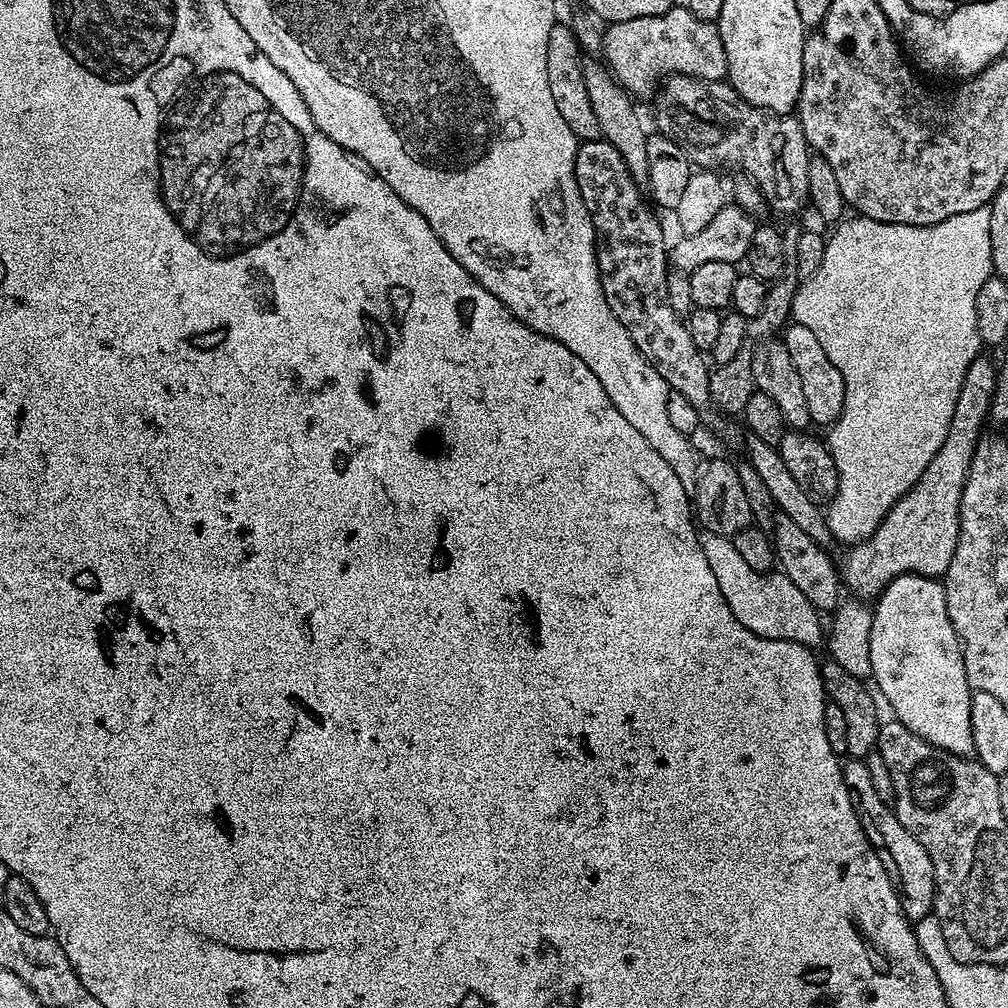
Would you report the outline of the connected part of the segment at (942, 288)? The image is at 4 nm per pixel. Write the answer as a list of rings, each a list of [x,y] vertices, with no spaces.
[[[987,206],[970,210],[966,214],[954,214],[937,224],[922,226],[887,224],[862,215],[857,215],[856,220],[848,219],[841,219],[835,225],[837,228],[832,238],[830,236],[825,239],[822,266],[818,266],[818,270],[814,270],[814,274],[801,283],[797,293],[794,294],[791,312],[791,319],[813,332],[822,350],[826,350],[826,358],[830,358],[830,362],[838,366],[838,374],[842,374],[842,382],[846,390],[846,396],[842,402],[842,414],[827,429],[828,440],[826,439],[826,447],[830,450],[834,458],[834,466],[838,470],[838,490],[826,508],[828,531],[833,541],[841,540],[844,546],[861,544],[863,540],[871,538],[889,510],[916,485],[918,478],[922,478],[934,454],[942,450],[942,442],[946,442],[946,434],[950,430],[950,418],[954,418],[954,406],[962,390],[962,378],[966,378],[966,370],[970,370],[970,362],[978,359],[982,351],[978,334],[978,318],[974,314],[974,298],[978,298],[978,290],[982,290],[982,282],[986,282],[988,277],[993,275],[992,255],[988,245],[990,210]]]

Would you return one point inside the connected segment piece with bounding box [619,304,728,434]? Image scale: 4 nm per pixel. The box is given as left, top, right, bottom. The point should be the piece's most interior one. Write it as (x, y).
(662, 338)

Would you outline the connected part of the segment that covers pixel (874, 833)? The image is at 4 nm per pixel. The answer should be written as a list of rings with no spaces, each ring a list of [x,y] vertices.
[[[848,758],[843,761],[842,767],[844,785],[850,794],[850,802],[856,806],[862,830],[870,846],[876,849],[878,858],[898,894],[898,902],[902,906],[904,916],[913,922],[920,920],[933,911],[932,903],[936,897],[934,862],[930,854],[926,854],[922,842],[918,842],[918,838],[914,838],[914,834],[910,834],[910,830],[906,830],[902,822],[898,822],[895,807],[882,802],[882,797],[870,778],[870,766],[867,759]]]

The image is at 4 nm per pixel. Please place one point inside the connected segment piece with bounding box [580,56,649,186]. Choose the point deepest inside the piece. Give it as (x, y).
(619, 123)

